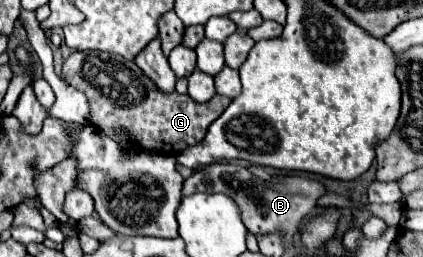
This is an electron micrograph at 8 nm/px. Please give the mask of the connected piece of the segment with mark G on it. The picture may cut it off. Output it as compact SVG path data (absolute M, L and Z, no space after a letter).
M74 51L62 65L62 77L68 85L88 97L90 125L112 139L118 139L118 131L128 131L130 139L140 145L140 149L164 155L178 155L186 147L200 143L208 127L230 105L230 99L222 95L214 95L208 103L196 103L188 95L180 95L176 91L164 95L152 85L146 89L146 81L150 79L134 61L124 61L124 57L104 51Z

